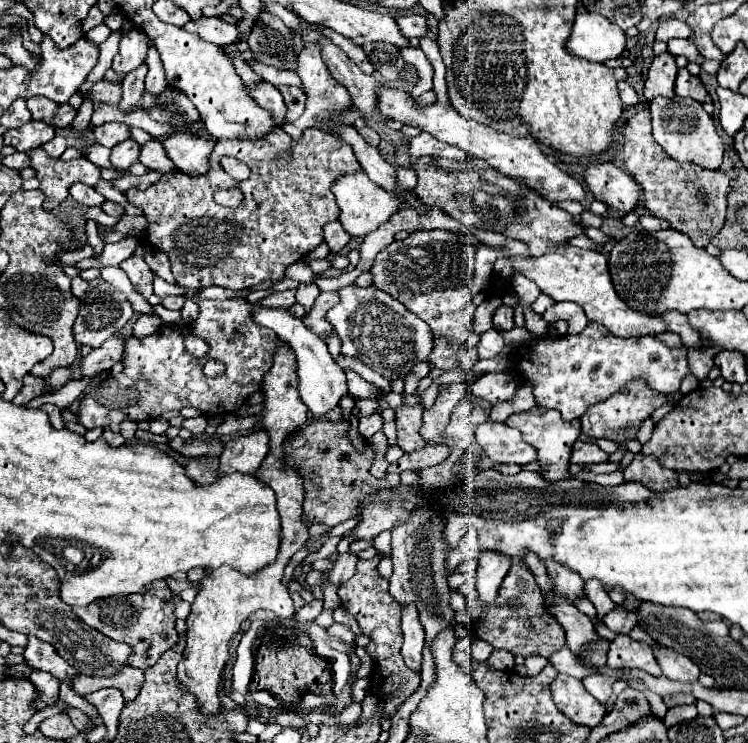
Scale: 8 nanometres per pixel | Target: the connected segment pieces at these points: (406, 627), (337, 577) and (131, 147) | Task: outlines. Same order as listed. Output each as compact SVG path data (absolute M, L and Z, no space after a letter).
M415 603L401 607L401 631L403 631L403 659L411 669L421 669L421 651L425 645L425 629L419 623L419 611Z
M349 551L343 553L343 555L339 555L333 571L327 573L327 575L329 575L327 583L333 583L333 585L345 583L345 581L355 573L355 563L357 563L357 559L359 559L359 557L353 555L353 553L349 553Z
M125 139L121 141L119 145L115 145L111 149L111 165L115 169L121 169L121 171L127 171L133 163L137 163L139 159L139 145L133 141L133 139Z

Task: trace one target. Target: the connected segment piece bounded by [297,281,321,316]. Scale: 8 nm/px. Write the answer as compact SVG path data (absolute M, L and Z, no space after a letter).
M311 281L311 283L301 283L297 287L297 303L301 303L305 308L305 316L311 310L311 305L314 305L317 295L319 295L319 287Z

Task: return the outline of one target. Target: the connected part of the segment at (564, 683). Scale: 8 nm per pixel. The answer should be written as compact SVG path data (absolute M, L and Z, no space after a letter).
M557 675L557 679L551 683L551 693L559 711L575 725L597 727L607 713L605 705L591 697L583 689L583 683L575 677Z

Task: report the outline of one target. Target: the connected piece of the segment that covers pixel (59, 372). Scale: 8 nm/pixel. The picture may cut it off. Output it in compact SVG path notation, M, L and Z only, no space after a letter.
M67 367L67 369L55 369L55 373L49 377L49 379L45 379L45 383L51 387L49 389L49 393L51 391L57 391L61 385L65 385L67 381L71 379L71 369Z

